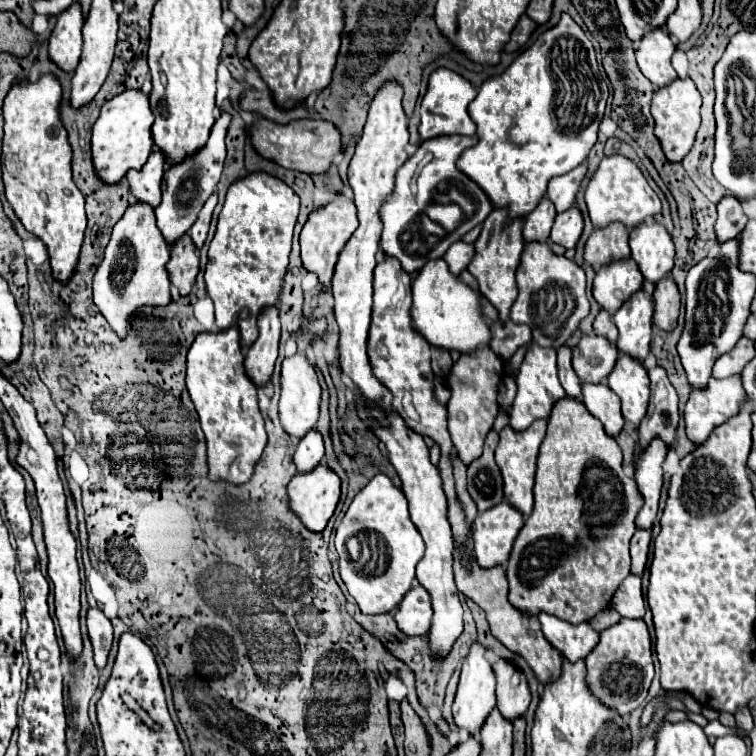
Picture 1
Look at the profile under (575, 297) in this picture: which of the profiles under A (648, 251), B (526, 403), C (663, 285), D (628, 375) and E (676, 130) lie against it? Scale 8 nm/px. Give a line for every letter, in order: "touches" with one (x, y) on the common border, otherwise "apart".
A: apart
B: touches (544, 346)
C: apart
D: apart
E: apart

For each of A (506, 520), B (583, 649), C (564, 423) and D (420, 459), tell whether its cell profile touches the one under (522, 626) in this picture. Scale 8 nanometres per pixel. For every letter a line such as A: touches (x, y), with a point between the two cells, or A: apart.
A: touches (476, 561)
B: touches (547, 640)
C: touches (509, 600)
D: touches (453, 569)

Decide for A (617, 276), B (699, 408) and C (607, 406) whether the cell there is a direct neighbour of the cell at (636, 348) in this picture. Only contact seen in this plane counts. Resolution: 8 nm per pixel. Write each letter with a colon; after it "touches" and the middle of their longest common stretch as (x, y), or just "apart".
A: touches (625, 300)
B: apart
C: apart

